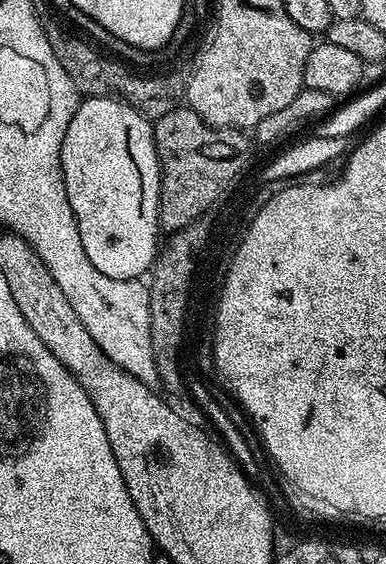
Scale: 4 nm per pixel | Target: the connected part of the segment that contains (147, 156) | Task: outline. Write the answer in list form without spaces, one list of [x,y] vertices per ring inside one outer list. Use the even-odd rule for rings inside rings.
[[[91,96],[78,103],[75,114],[67,126],[67,134],[61,147],[61,169],[65,175],[67,198],[71,202],[71,210],[75,222],[79,226],[79,238],[83,238],[83,250],[87,250],[87,258],[91,258],[91,266],[99,270],[99,274],[107,274],[107,278],[116,280],[135,280],[152,269],[159,255],[157,232],[161,222],[161,163],[157,161],[157,147],[153,141],[153,124],[146,120],[140,112],[136,112],[129,104],[115,100],[112,96]]]

